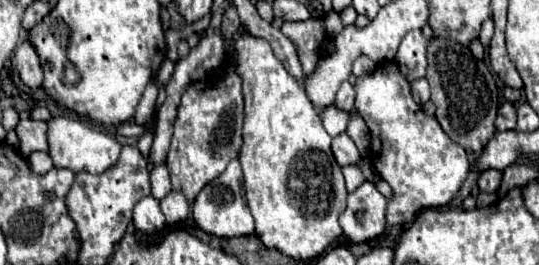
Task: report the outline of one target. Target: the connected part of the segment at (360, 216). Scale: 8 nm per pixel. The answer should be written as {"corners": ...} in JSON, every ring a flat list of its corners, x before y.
{"corners":[[363,183,347,199,347,209,339,217,343,233,355,241,363,243,383,233,385,229,385,205,387,199,375,189,373,183]]}

